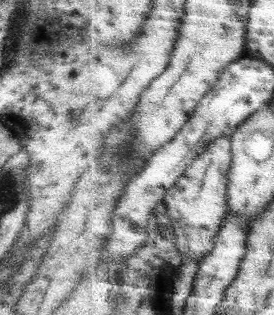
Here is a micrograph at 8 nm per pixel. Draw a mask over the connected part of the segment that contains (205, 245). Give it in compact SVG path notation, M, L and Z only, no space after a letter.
M218 137L214 143L206 147L206 152L197 158L193 167L188 168L177 185L174 185L164 197L168 205L168 215L172 217L172 224L176 230L179 251L199 263L216 248L217 236L228 219L233 162L232 137Z

